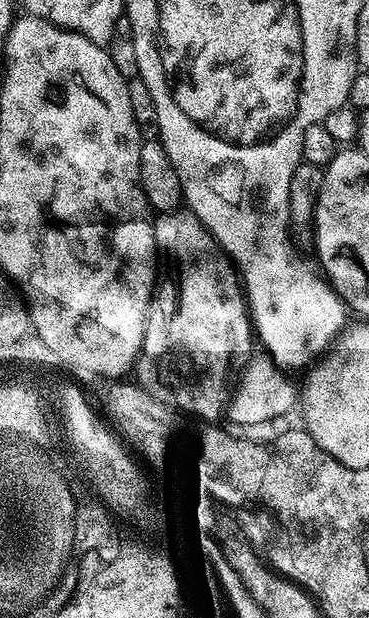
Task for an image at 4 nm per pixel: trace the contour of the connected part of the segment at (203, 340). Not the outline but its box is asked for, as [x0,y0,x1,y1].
[134,211,250,421]

